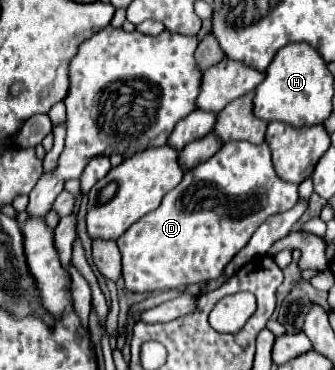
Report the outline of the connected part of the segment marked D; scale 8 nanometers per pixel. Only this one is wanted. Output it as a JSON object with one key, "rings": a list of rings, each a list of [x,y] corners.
{"rings":[[[226,142],[210,160],[188,170],[182,182],[164,196],[162,204],[150,212],[150,216],[138,220],[138,224],[118,238],[126,290],[136,294],[162,292],[218,278],[224,266],[248,244],[250,236],[268,216],[286,212],[296,202],[298,186],[284,182],[274,174],[266,144],[254,146],[250,142]]]}

